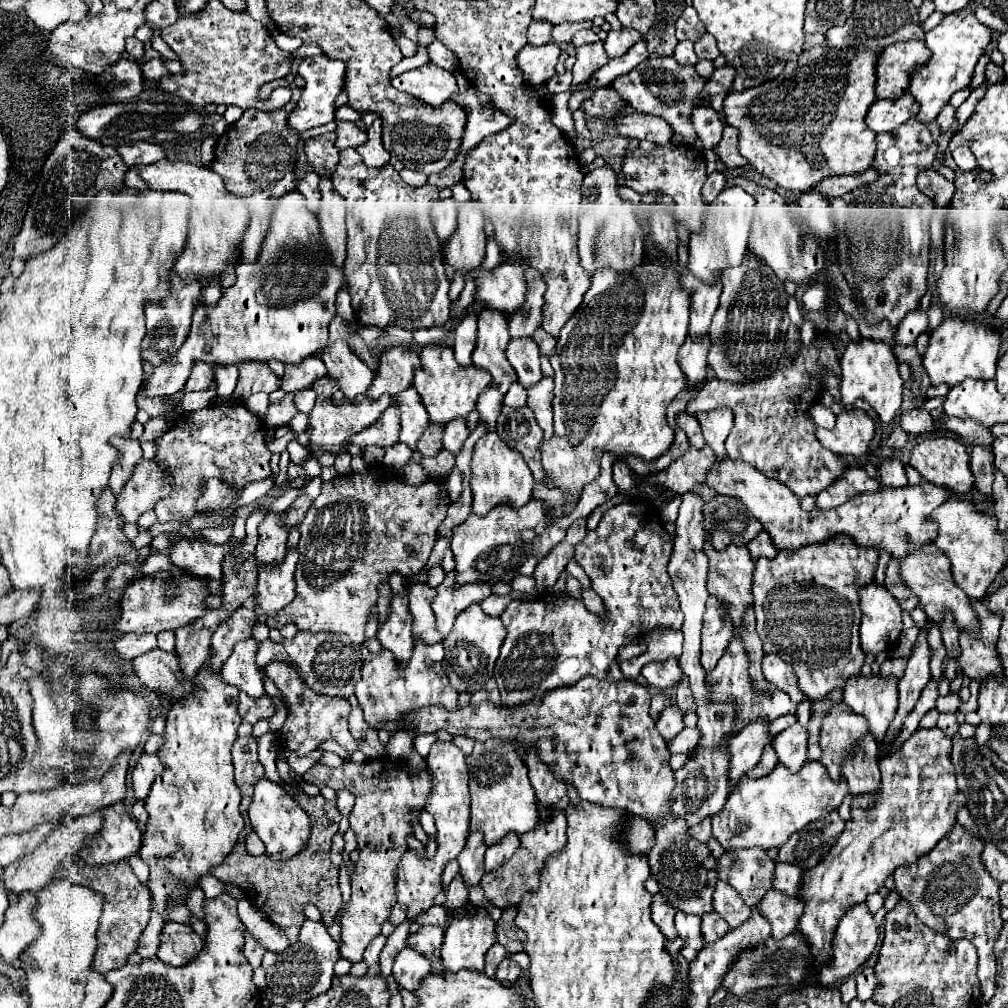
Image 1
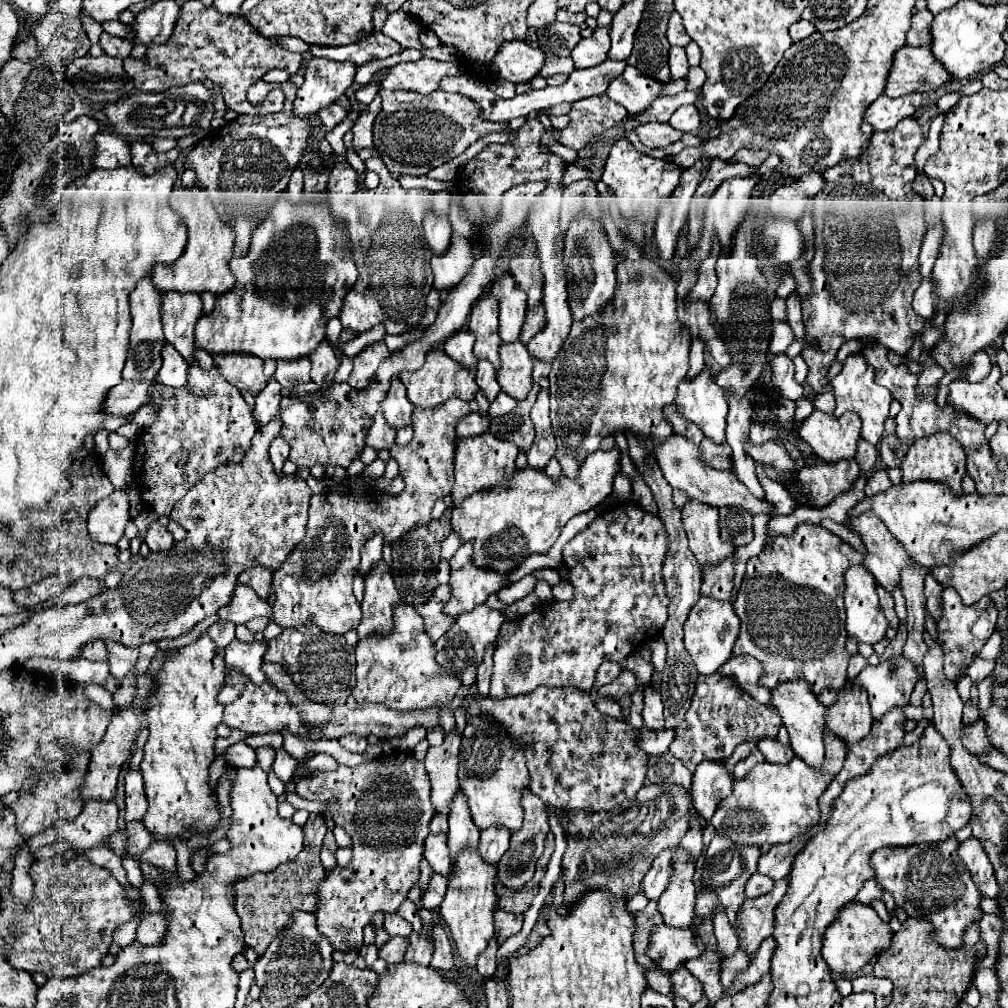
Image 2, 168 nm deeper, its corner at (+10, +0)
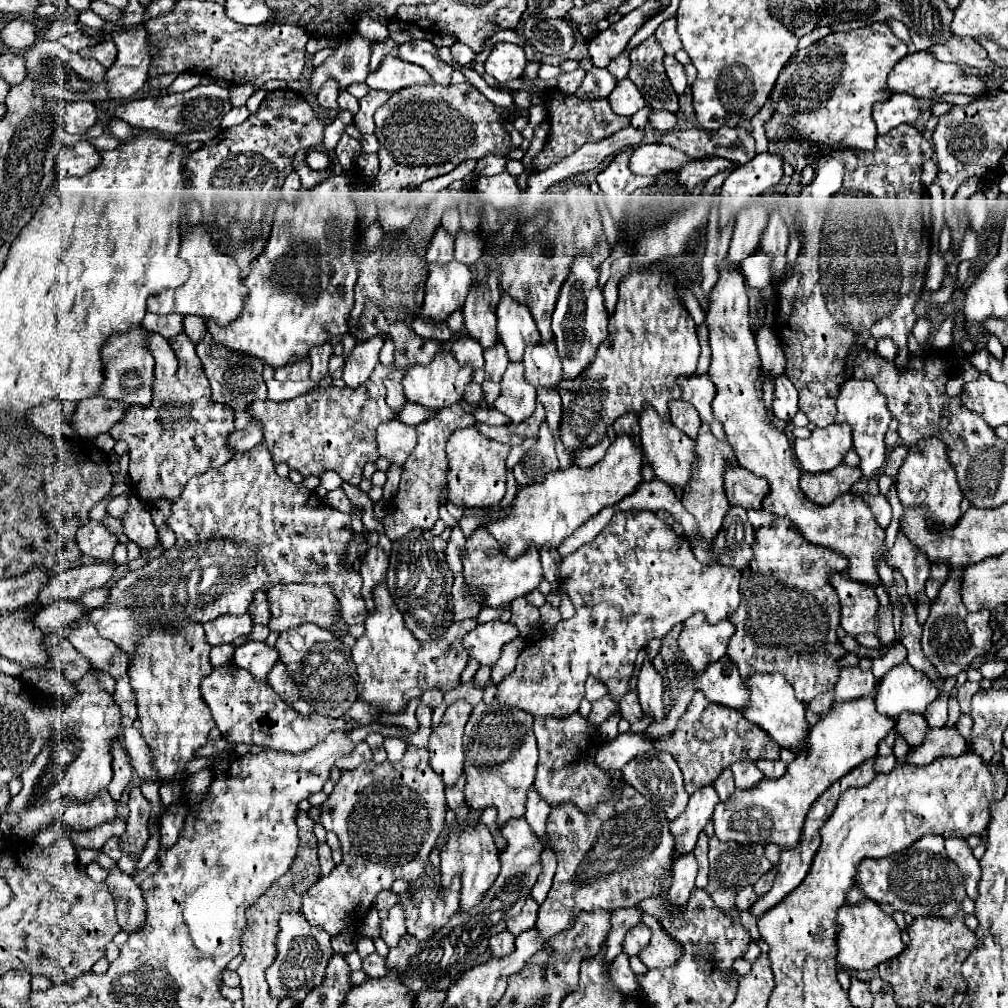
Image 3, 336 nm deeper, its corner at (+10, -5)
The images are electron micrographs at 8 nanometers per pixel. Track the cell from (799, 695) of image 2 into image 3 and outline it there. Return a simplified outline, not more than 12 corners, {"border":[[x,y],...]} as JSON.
{"border":[[755,673],[743,715],[805,751],[807,705],[781,673]]}

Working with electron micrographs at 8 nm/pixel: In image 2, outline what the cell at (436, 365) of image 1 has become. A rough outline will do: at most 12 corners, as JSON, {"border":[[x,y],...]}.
{"border":[[443,350],[427,352],[425,364],[403,372],[407,398],[435,408],[457,396],[477,394],[475,370]]}

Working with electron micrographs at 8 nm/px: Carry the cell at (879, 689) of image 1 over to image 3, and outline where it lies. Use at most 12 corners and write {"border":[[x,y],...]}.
{"border":[[909,661],[891,667],[875,691],[877,711],[897,719],[939,697]]}

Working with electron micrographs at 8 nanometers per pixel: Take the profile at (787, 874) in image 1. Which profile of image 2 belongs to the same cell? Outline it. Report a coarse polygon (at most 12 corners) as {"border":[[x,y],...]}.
{"border":[[755,874],[747,880],[747,898],[773,890],[771,878]]}

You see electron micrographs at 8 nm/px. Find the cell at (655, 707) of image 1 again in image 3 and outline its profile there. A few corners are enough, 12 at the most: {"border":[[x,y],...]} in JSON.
{"border":[[637,691],[621,699],[621,717],[629,723],[643,719]]}

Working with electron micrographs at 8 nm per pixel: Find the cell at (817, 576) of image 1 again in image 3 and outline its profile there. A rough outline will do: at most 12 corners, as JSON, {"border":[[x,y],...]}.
{"border":[[787,517],[755,531],[729,617],[747,681],[831,691],[849,561]]}

